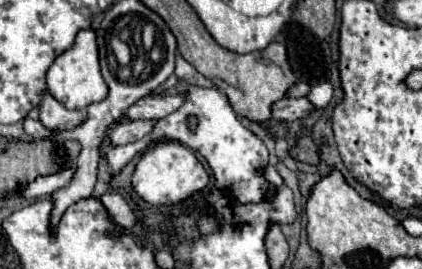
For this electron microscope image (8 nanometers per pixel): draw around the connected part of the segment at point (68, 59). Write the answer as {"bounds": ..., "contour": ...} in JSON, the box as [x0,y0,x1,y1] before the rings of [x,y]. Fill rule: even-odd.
{"bounds":[47,29,107,109],"contour":[[[81,29],[81,33],[77,33],[75,37],[75,43],[65,49],[65,53],[55,57],[53,65],[47,71],[47,89],[67,109],[85,109],[91,103],[99,103],[107,97],[107,85],[99,71],[97,37],[93,29]]]}

